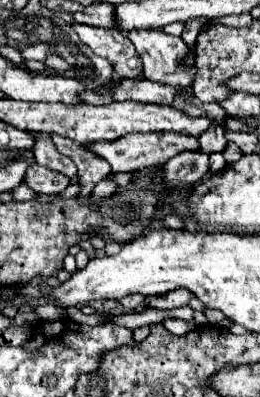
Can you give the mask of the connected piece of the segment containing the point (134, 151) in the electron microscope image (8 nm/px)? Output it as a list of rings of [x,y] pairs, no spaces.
[[[127,134],[127,138],[117,138],[115,142],[93,142],[91,146],[91,154],[99,154],[99,158],[107,160],[111,166],[111,172],[137,172],[137,170],[145,170],[145,168],[155,168],[155,166],[163,166],[169,158],[173,158],[175,154],[183,152],[183,150],[197,150],[199,146],[197,138],[189,138],[187,134]]]

